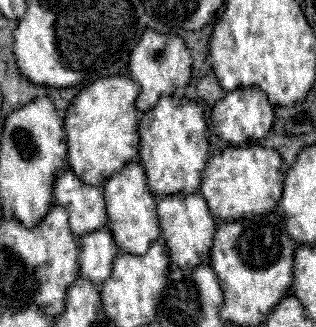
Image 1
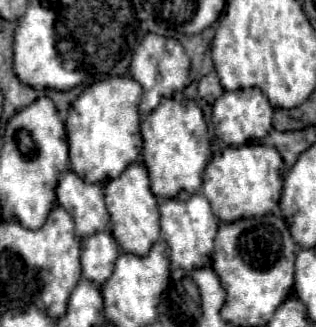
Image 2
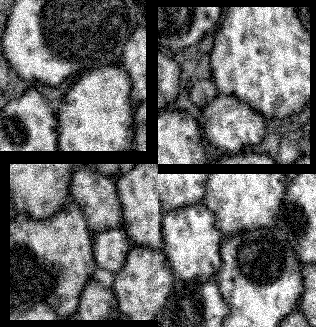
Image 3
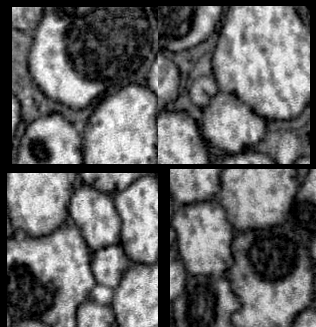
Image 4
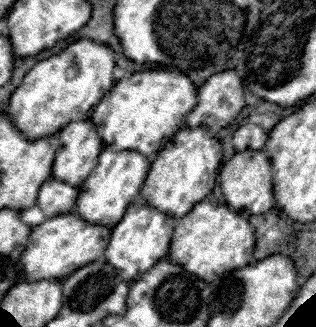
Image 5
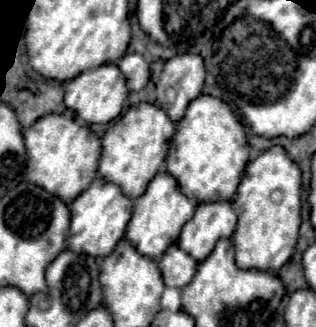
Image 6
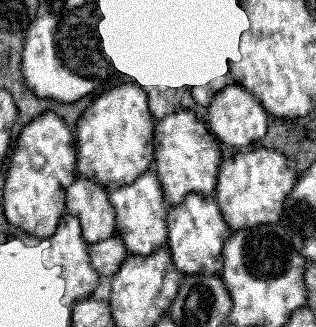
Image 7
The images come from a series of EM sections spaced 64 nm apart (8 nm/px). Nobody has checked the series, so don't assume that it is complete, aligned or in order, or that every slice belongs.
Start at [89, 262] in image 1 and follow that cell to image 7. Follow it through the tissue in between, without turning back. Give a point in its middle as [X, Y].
[106, 256]

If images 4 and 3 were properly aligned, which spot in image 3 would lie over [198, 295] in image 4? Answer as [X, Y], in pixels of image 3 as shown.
[187, 300]

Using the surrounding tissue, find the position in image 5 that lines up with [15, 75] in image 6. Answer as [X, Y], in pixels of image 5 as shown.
[306, 242]

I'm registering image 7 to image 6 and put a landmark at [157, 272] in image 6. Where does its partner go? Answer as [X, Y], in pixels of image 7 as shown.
[123, 266]

